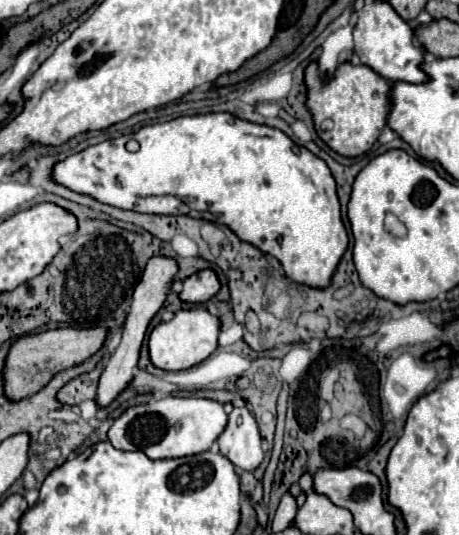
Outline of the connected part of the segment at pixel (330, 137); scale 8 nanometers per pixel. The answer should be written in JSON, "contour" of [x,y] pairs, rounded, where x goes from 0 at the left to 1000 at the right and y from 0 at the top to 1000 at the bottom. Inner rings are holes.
{"contour":[[[765,116],[743,120],[730,131],[730,142],[712,153],[704,150],[695,123],[673,120],[664,131],[664,153],[673,164],[669,198],[682,213],[695,258],[743,292],[769,295],[795,288],[843,236],[843,217],[852,209],[852,157],[843,157],[843,150],[817,138],[808,127],[769,123]],[[708,224],[725,228],[721,243],[699,239]]]}

